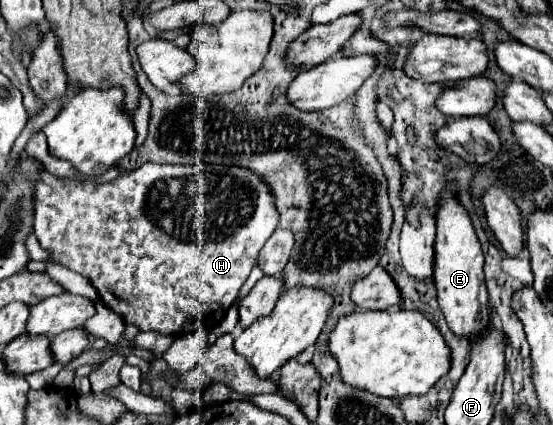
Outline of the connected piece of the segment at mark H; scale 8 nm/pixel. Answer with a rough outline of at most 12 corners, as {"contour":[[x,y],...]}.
{"contour":[[241,166],[37,182],[35,236],[139,330],[217,326],[277,230]]}

